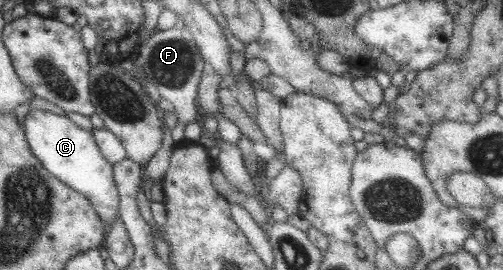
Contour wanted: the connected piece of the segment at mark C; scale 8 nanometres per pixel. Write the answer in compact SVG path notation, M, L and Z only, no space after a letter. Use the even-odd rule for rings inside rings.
M43 109L29 110L23 121L25 139L31 153L42 163L46 172L61 183L84 195L94 207L104 228L118 220L119 196L113 180L113 166L102 156L91 131L76 126L66 115Z

